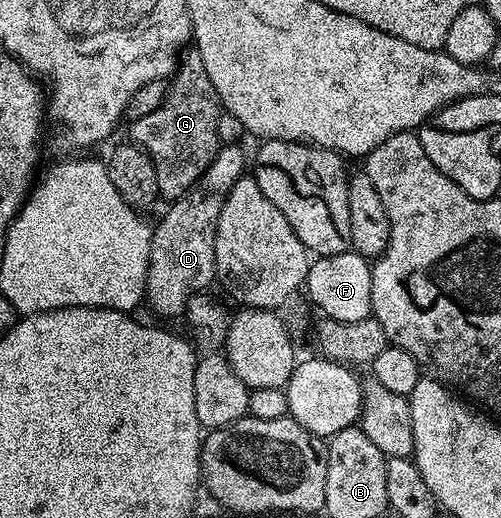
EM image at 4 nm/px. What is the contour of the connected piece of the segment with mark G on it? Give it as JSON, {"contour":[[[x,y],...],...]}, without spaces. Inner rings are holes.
{"contour":[[[188,47],[170,77],[161,106],[157,106],[153,114],[145,114],[145,118],[137,118],[129,124],[130,139],[147,151],[153,170],[157,170],[157,190],[163,200],[174,202],[185,195],[219,153],[221,141],[217,122],[220,111],[219,95],[213,82],[209,82],[205,62],[201,62],[198,48]]]}

